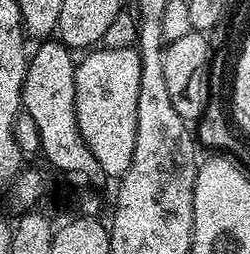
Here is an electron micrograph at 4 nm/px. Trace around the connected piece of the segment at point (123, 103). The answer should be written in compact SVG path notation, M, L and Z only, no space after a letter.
M134 46L94 48L75 68L75 116L80 136L103 175L121 179L136 148L136 99L140 96L140 56Z

